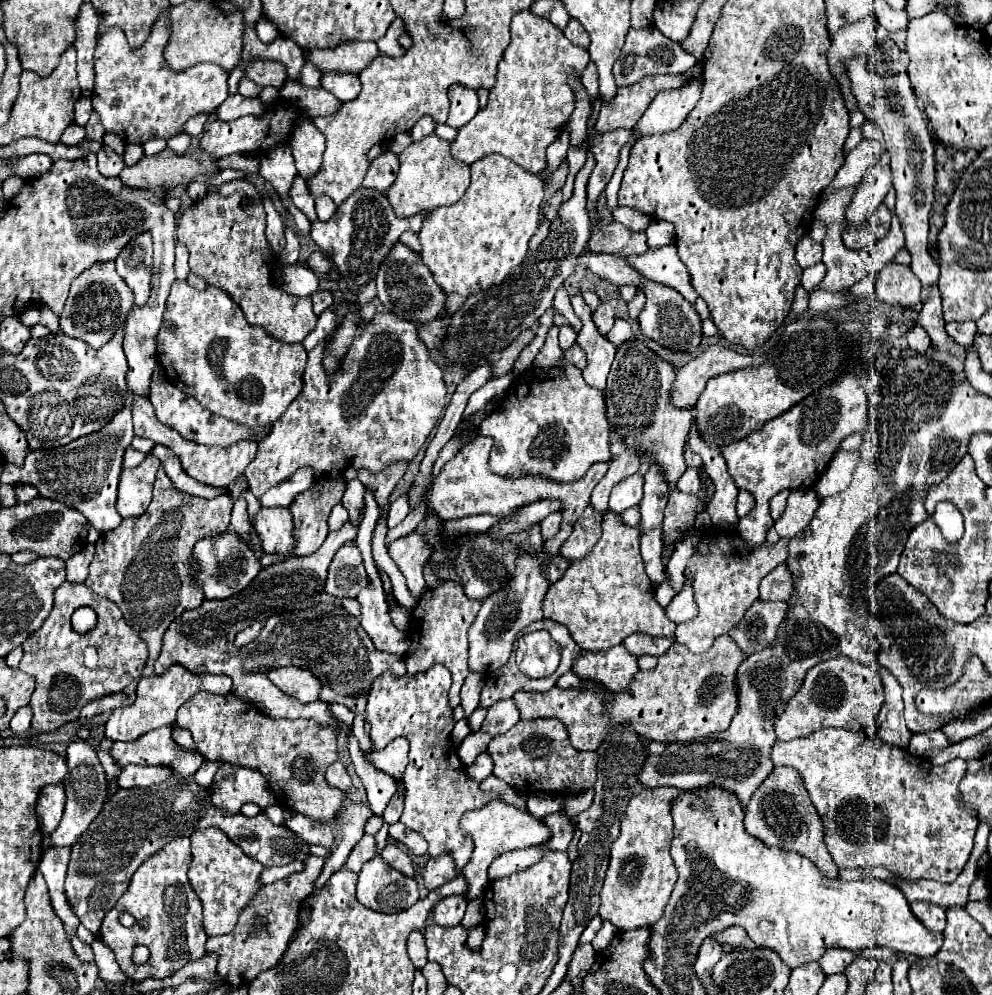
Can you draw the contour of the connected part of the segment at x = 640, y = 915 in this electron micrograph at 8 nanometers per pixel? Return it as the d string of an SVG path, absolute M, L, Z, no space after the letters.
M676 787L642 789L630 799L620 821L620 837L610 847L610 865L600 891L600 917L618 929L640 929L656 923L670 899L676 883L676 867L670 857L672 815L670 803L682 791Z

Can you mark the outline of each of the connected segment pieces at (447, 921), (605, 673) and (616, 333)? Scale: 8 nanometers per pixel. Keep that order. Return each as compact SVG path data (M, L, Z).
M462 895L444 897L440 903L434 905L432 919L434 919L434 923L438 923L442 927L456 927L456 925L460 925L460 921L464 917L466 905L468 905L468 901Z
M616 645L602 653L580 653L572 665L572 671L580 679L590 679L606 689L618 693L628 689L634 673L638 671L636 657L624 649L624 645Z
M616 319L616 325L614 325L614 327L612 327L612 331L606 335L606 339L608 339L612 345L620 347L622 343L626 343L626 341L630 341L630 339L632 339L630 325L628 325L624 319Z

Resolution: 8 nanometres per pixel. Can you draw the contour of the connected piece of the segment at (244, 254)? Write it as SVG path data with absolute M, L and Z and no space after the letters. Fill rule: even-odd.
M250 181L224 183L216 193L200 199L194 207L186 209L178 221L178 241L190 251L192 273L204 277L208 285L224 289L244 311L250 325L264 327L270 337L284 343L302 343L304 337L316 327L310 297L294 297L278 289L272 275L276 255L266 241L266 211L260 193ZM242 199L248 199L246 209Z

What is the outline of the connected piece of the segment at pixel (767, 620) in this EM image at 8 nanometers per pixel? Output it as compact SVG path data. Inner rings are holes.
M758 599L748 609L744 619L730 631L730 637L736 641L744 655L758 653L774 641L776 631L786 617L786 609L786 603L768 603Z

